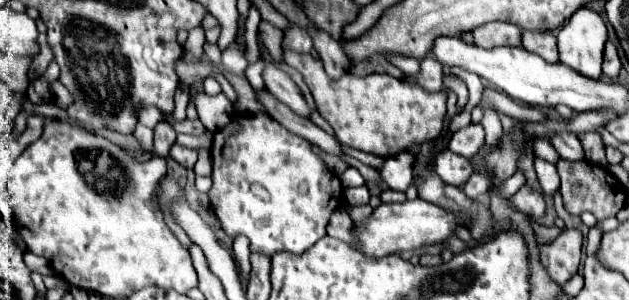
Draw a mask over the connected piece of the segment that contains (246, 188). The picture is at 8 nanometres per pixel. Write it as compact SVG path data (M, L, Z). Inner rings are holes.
M257 112L257 114L249 114L249 116L241 116L241 118L233 118L223 130L219 130L215 136L213 136L213 144L211 144L211 158L213 158L213 188L209 190L209 200L215 208L215 214L217 218L221 220L221 226L223 230L235 238L239 234L247 236L251 240L251 250L253 252L261 252L261 254L267 254L267 256L273 256L275 252L281 252L281 250L287 250L287 252L293 252L293 254L303 254L305 250L309 250L317 240L321 240L327 232L327 224L329 224L329 218L333 214L333 210L337 210L341 206L339 198L343 198L343 188L341 188L341 182L339 178L327 168L327 164L313 152L311 148L311 142L297 136L297 134L291 134L289 130L285 130L279 122L275 122L269 114L265 112Z

